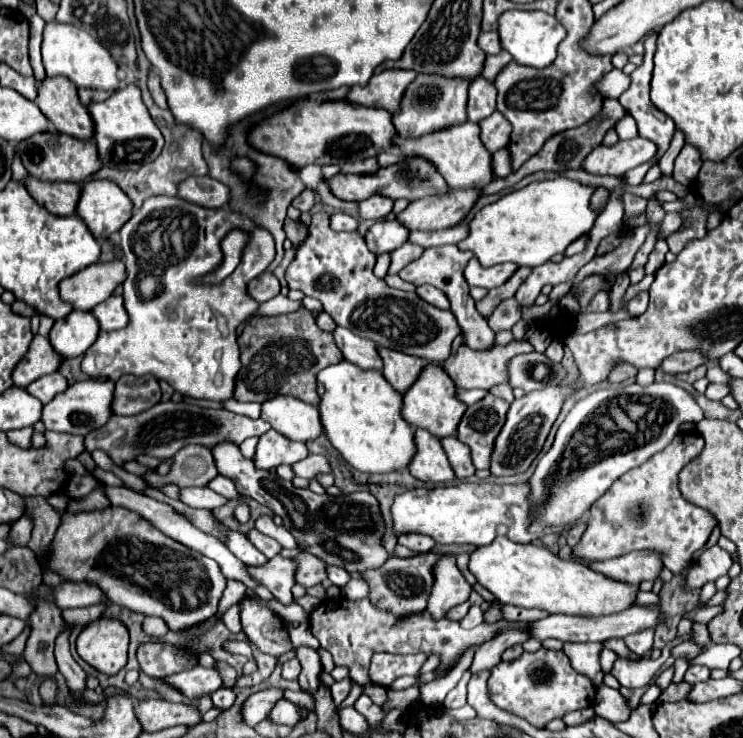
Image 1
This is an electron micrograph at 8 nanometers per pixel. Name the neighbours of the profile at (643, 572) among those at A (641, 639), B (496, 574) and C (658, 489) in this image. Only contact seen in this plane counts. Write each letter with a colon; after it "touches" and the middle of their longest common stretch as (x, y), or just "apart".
A: apart
B: touches (612, 577)
C: touches (633, 551)

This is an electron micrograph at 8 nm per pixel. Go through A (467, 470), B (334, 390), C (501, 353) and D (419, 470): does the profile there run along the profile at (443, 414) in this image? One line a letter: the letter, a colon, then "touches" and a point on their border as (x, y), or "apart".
A: touches (447, 435)
B: touches (402, 414)
C: touches (448, 374)
D: touches (428, 431)

